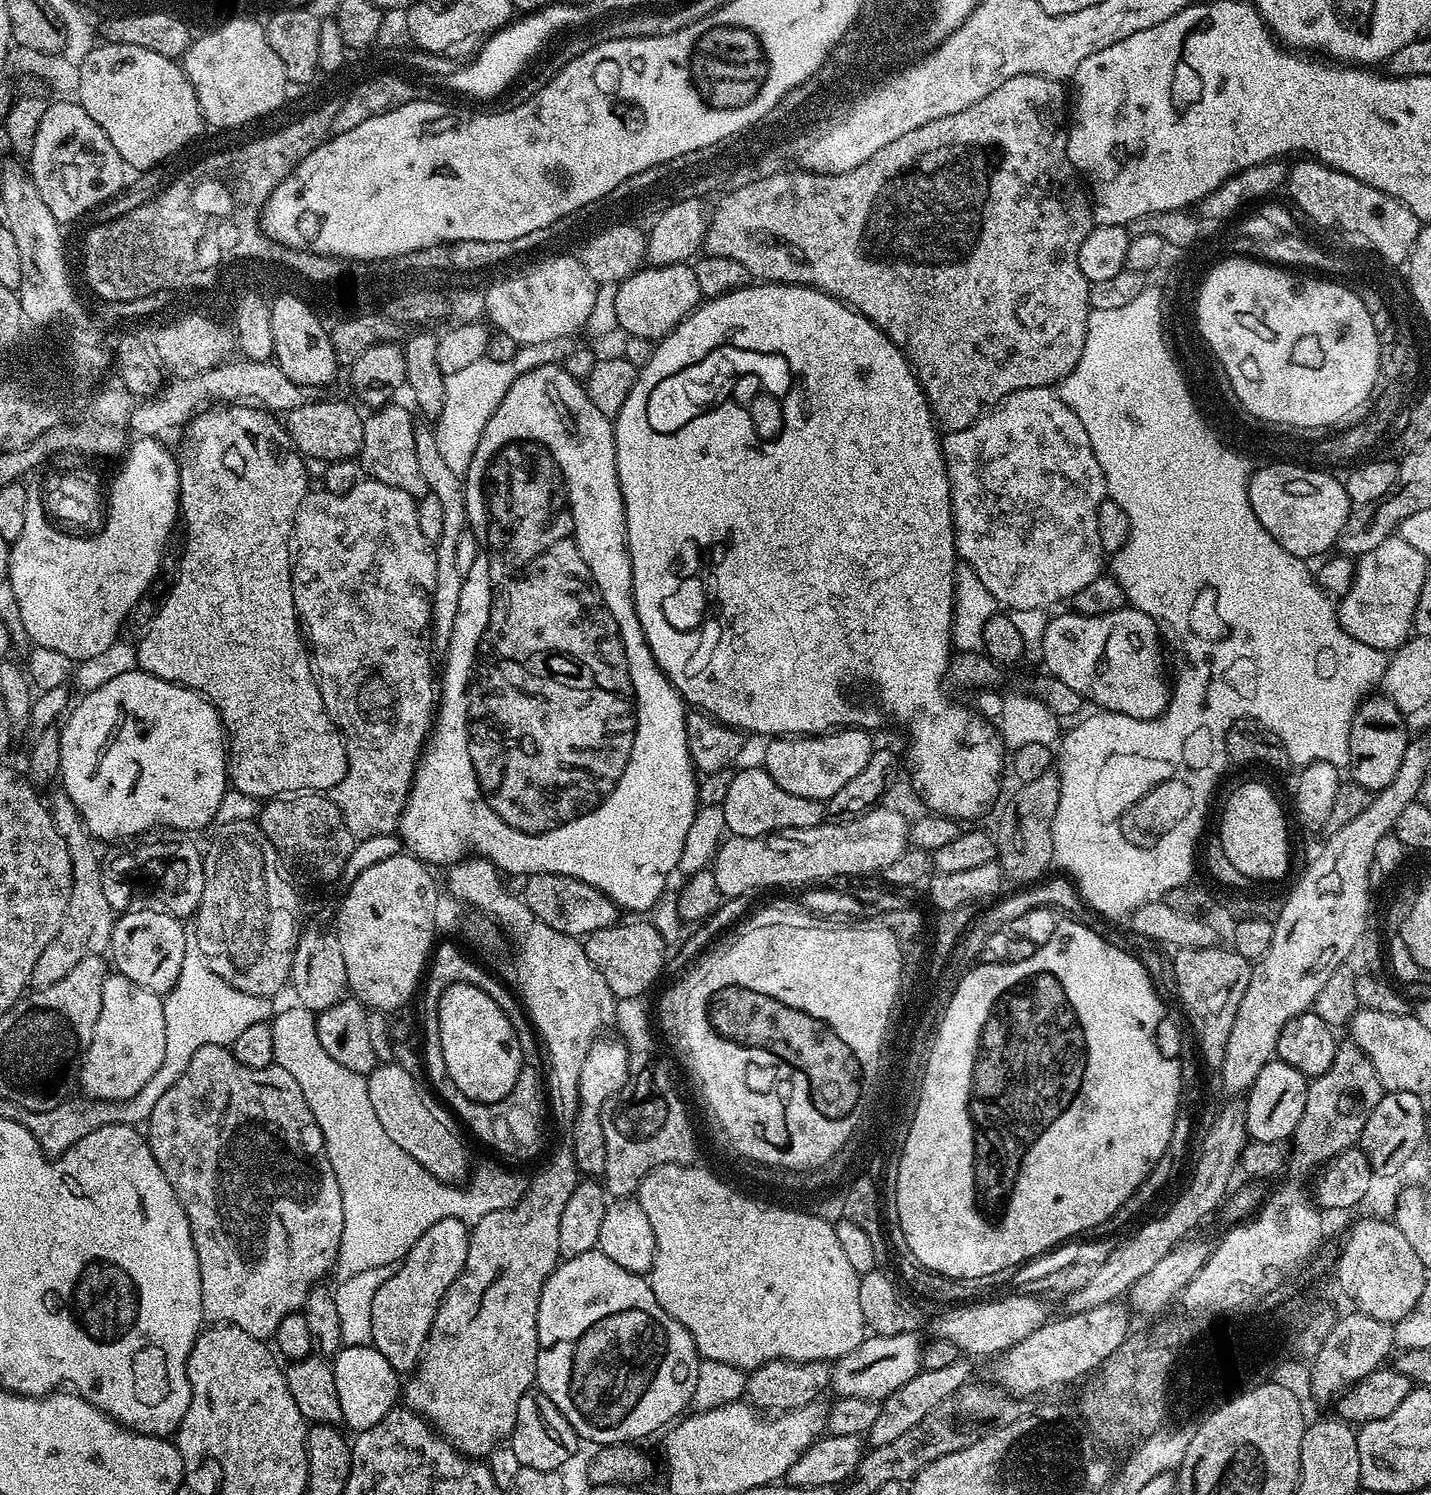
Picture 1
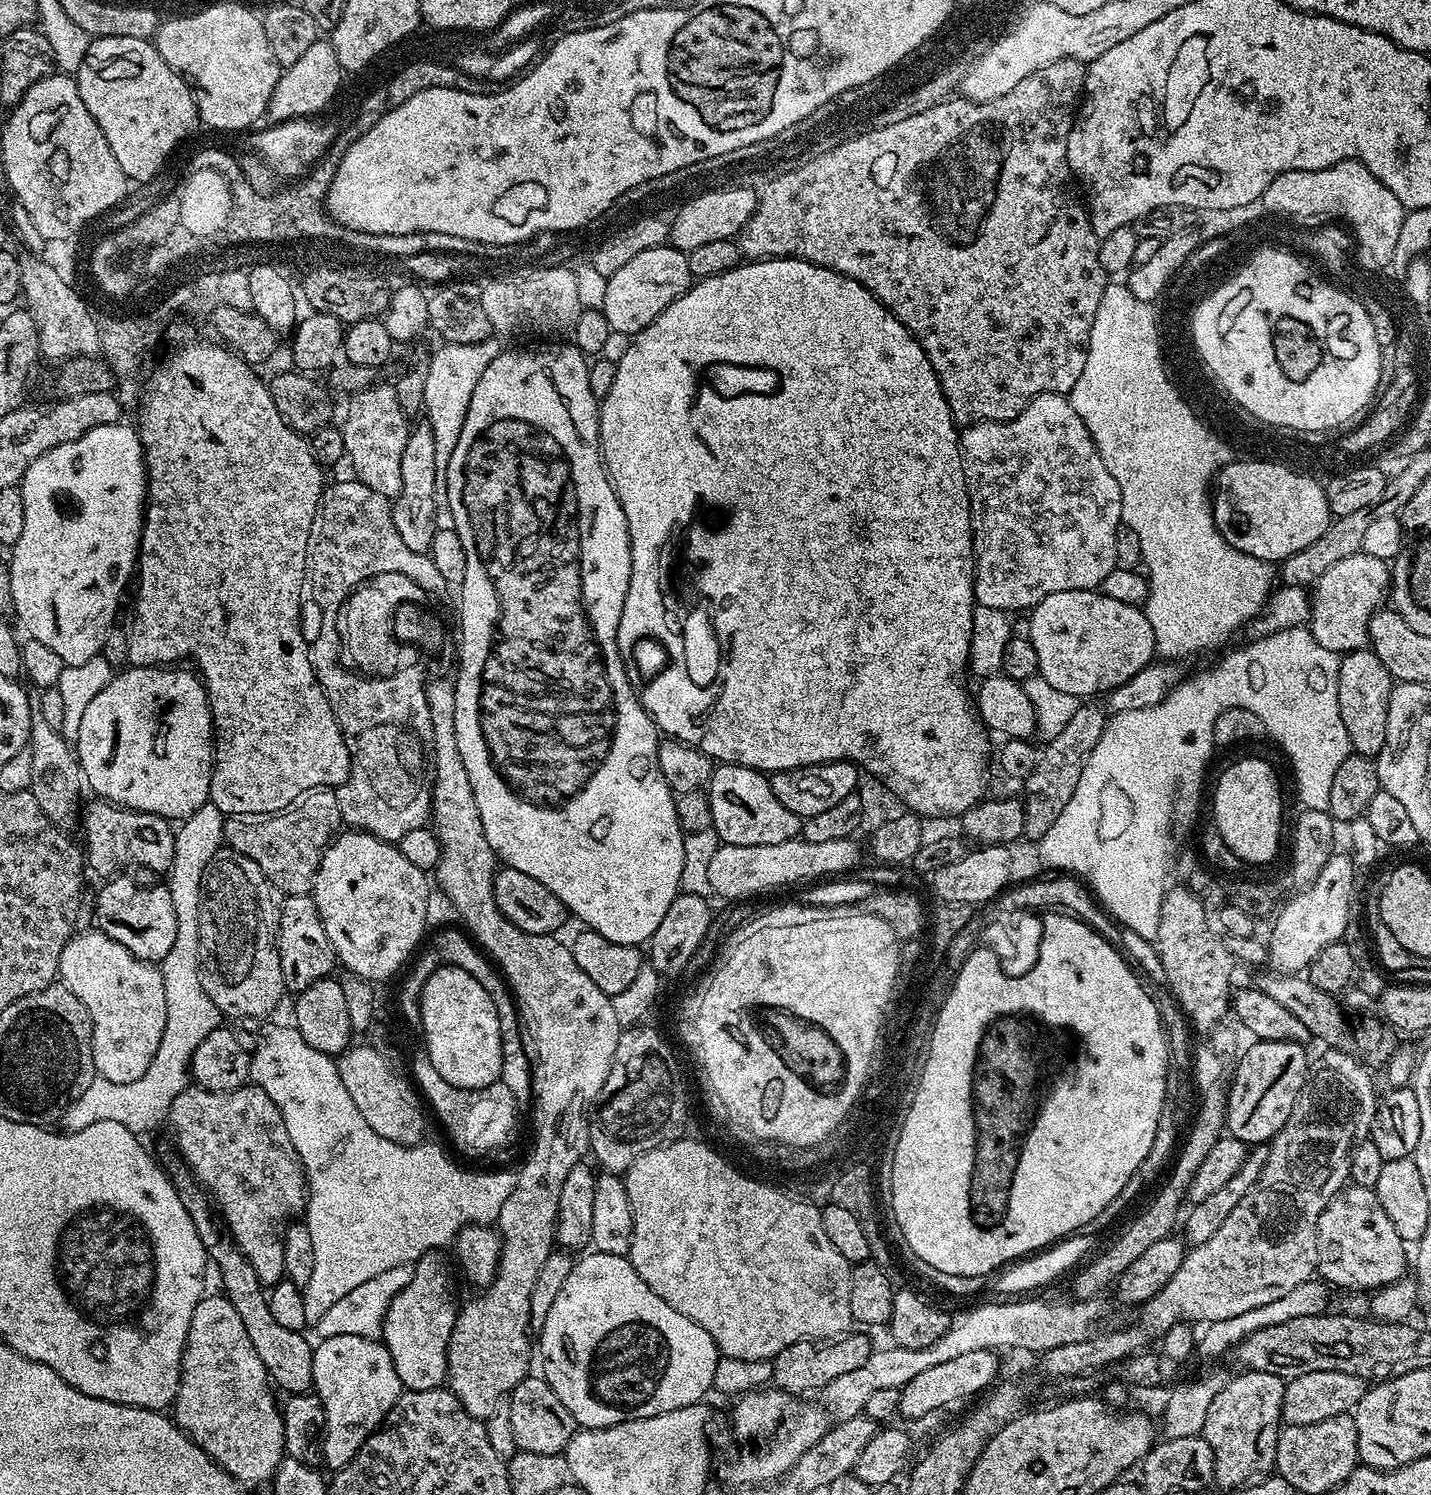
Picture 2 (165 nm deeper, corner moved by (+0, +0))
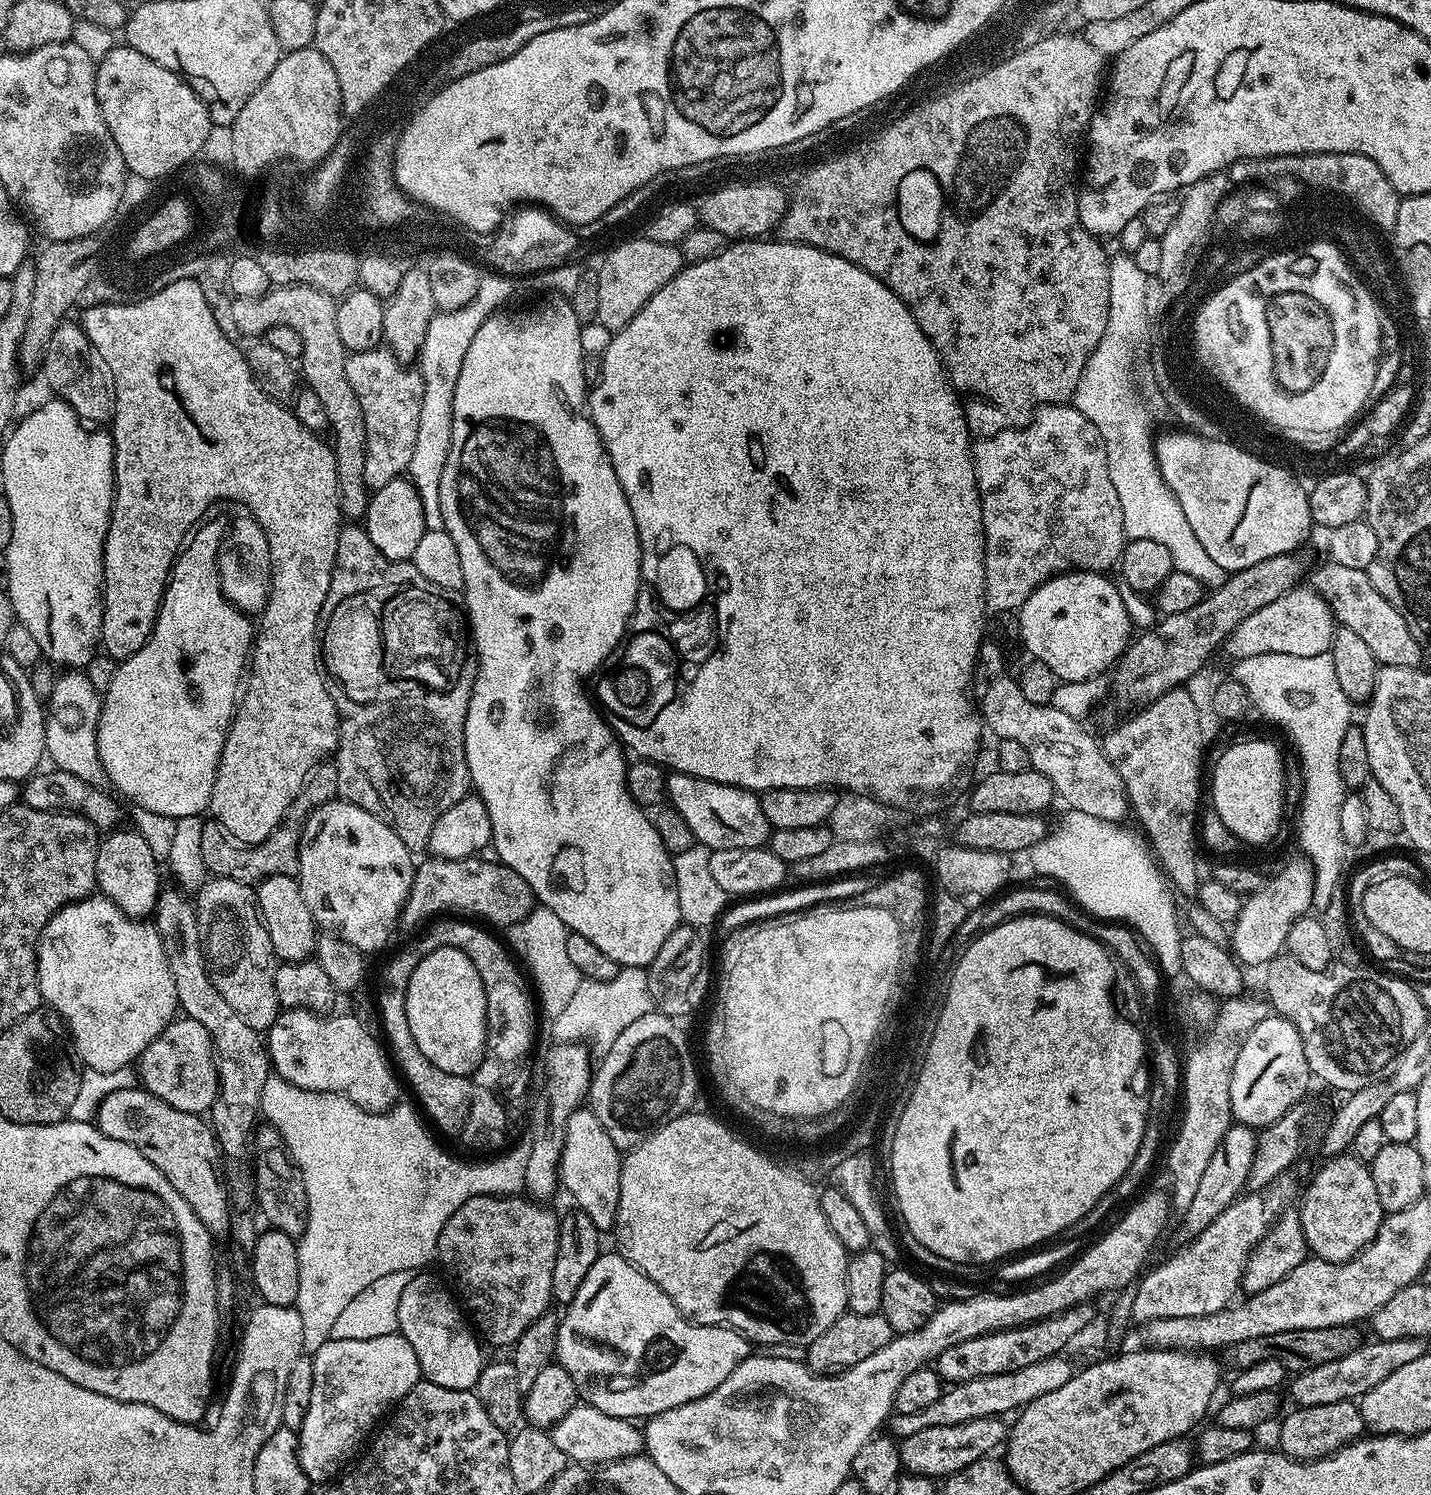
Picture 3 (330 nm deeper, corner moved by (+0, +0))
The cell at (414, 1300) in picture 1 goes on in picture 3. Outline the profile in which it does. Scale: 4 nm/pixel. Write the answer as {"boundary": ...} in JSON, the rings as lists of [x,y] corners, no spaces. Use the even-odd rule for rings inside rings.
{"boundary":[[[424,1274],[413,1275],[410,1286],[402,1290],[402,1298],[398,1301],[399,1335],[404,1336],[406,1342],[410,1342],[410,1347],[414,1349],[423,1379],[434,1382],[438,1386],[446,1386],[446,1390],[475,1389],[479,1375],[482,1374],[486,1365],[486,1357],[484,1358],[484,1352],[480,1349],[481,1341],[470,1327],[457,1297],[443,1283],[440,1285],[434,1277],[420,1275]]]}

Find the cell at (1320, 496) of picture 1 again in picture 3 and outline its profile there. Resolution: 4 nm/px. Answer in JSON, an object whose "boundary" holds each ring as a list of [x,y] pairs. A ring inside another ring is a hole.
{"boundary":[[[1165,436],[1160,442],[1159,450],[1160,459],[1156,461],[1156,465],[1166,486],[1170,486],[1174,498],[1178,498],[1178,506],[1182,506],[1186,522],[1190,522],[1194,538],[1202,542],[1206,554],[1210,554],[1210,558],[1214,558],[1214,562],[1222,566],[1225,574],[1241,572],[1246,570],[1246,566],[1266,562],[1266,558],[1297,551],[1301,547],[1300,543],[1314,532],[1310,502],[1304,498],[1300,500],[1300,504],[1294,504],[1296,493],[1284,472],[1261,464],[1259,460],[1230,449],[1228,445],[1208,443],[1197,440],[1194,436]]]}

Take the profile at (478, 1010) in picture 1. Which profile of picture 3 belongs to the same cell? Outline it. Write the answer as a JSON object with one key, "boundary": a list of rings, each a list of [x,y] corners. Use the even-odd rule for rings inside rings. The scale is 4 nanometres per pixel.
{"boundary":[[[439,948],[421,956],[418,966],[410,974],[406,986],[406,1022],[410,1022],[410,1034],[418,1042],[418,1050],[448,1076],[471,1077],[483,1061],[487,1046],[486,990],[482,978],[470,958],[457,948]]]}

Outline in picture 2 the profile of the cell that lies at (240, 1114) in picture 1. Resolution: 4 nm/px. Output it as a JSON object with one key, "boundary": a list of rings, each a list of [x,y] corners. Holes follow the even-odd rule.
{"boundary":[[[189,1086],[174,1098],[167,1123],[172,1124],[179,1159],[188,1165],[196,1179],[212,1197],[229,1236],[246,1254],[250,1266],[258,1274],[261,1285],[271,1286],[284,1276],[284,1231],[290,1221],[308,1206],[308,1179],[304,1166],[290,1142],[278,1106],[266,1090],[245,1086],[229,1092],[207,1092],[199,1086]]]}

